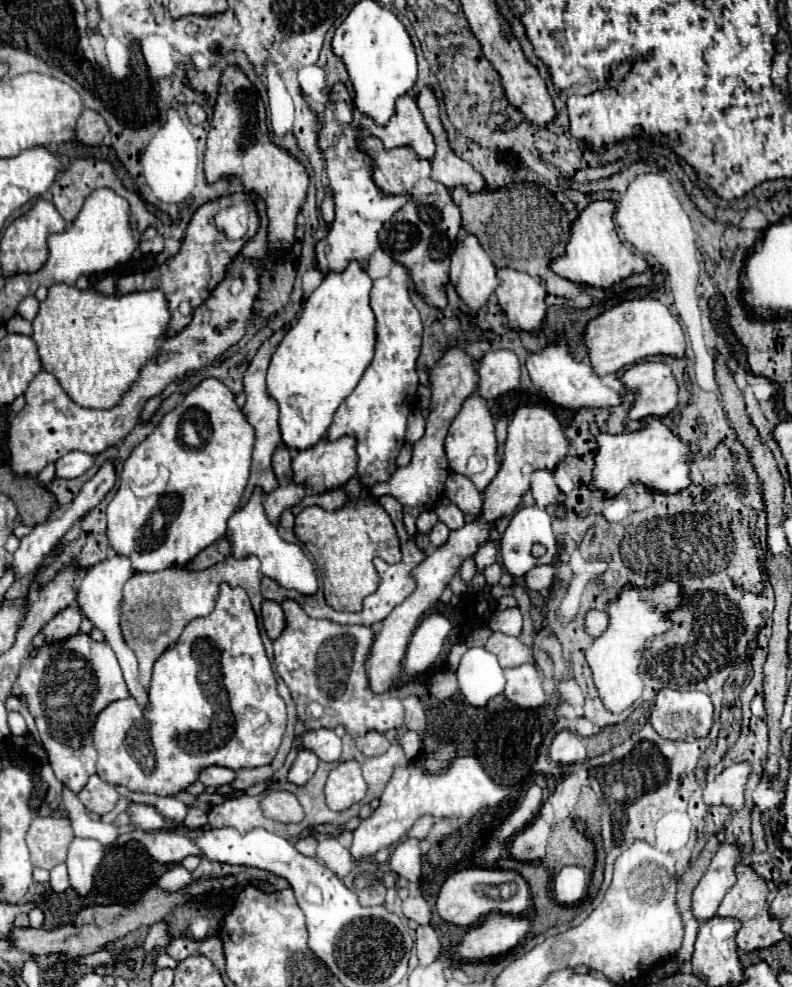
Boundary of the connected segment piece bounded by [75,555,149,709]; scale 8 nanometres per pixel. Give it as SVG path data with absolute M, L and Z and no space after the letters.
M113 555L111 559L105 559L103 563L97 563L95 567L91 567L91 571L87 571L87 575L79 581L77 585L77 607L79 611L93 623L93 627L97 627L105 641L111 645L111 649L115 651L117 659L119 659L119 665L123 667L123 675L125 675L125 681L127 681L127 687L129 687L129 693L131 697L135 697L137 705L147 709L149 707L149 697L147 697L147 689L139 685L139 679L137 679L137 659L135 659L135 653L127 647L127 643L123 643L123 635L119 631L119 603L121 603L121 591L123 591L123 585L125 581L133 575L135 571L131 571L131 561L129 559L123 559L121 555Z

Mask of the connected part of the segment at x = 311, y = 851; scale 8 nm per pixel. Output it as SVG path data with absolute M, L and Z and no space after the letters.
M315 837L301 839L301 841L299 841L295 847L297 847L297 851L299 851L299 853L313 857L313 855L315 855L315 849L317 849L317 839L315 839Z

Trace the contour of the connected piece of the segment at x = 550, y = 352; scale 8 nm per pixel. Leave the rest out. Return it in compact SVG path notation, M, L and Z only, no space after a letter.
M565 341L549 343L539 353L527 357L527 371L533 385L545 395L545 399L563 409L597 409L597 407L613 407L619 405L619 393L607 387L601 377L595 375L589 361L575 361Z

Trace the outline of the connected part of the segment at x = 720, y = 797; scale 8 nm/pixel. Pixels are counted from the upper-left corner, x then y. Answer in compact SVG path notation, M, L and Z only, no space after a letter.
M737 763L727 767L723 773L715 777L713 783L707 783L703 791L705 805L725 805L733 811L741 811L745 803L743 791L749 773L751 773L749 763Z

